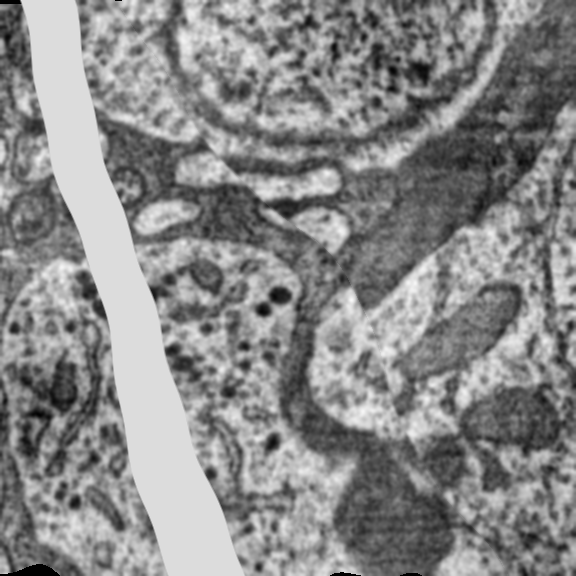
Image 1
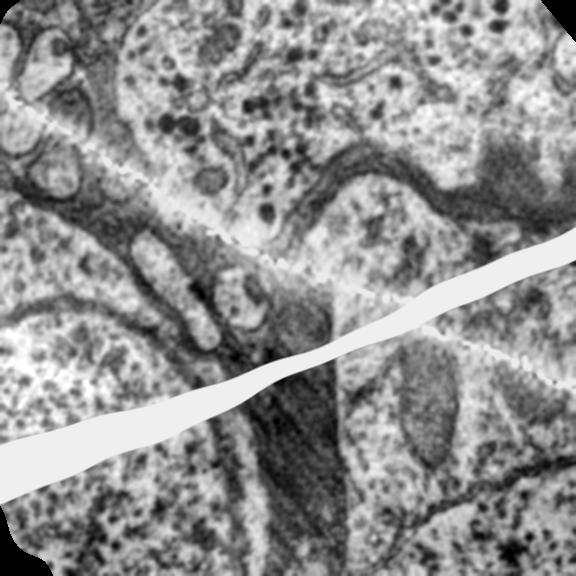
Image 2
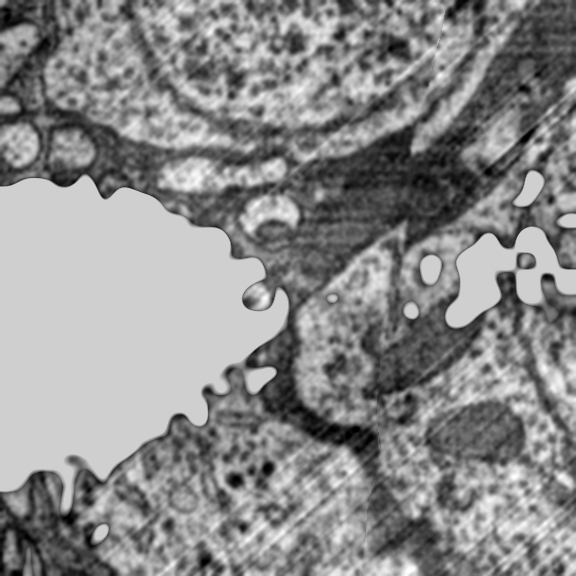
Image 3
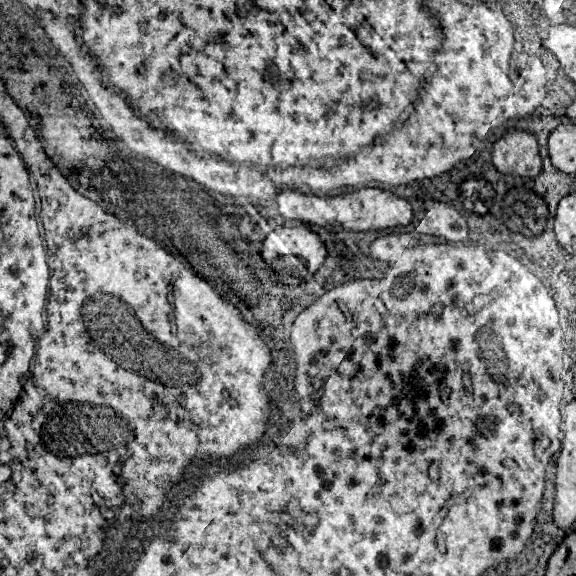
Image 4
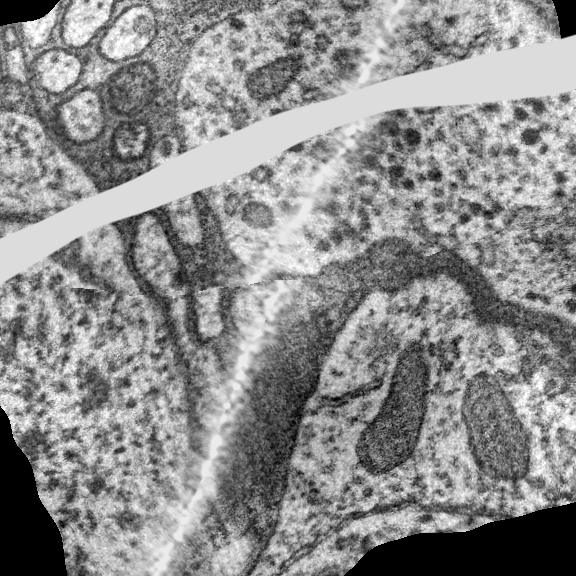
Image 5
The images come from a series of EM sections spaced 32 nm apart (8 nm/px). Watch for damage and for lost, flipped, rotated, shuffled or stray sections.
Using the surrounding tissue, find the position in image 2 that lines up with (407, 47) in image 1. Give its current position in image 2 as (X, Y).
(176, 541)

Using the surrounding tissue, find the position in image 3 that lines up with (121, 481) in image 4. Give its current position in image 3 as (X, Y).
(442, 484)

